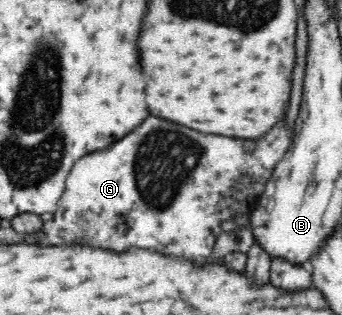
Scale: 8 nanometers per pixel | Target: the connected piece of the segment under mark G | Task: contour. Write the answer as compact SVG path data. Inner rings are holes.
M147 117L127 137L76 161L57 211L45 218L37 235L25 236L24 243L76 244L115 253L135 247L203 265L223 231L221 223L232 220L233 215L250 215L290 145L285 117L253 141L203 135Z

